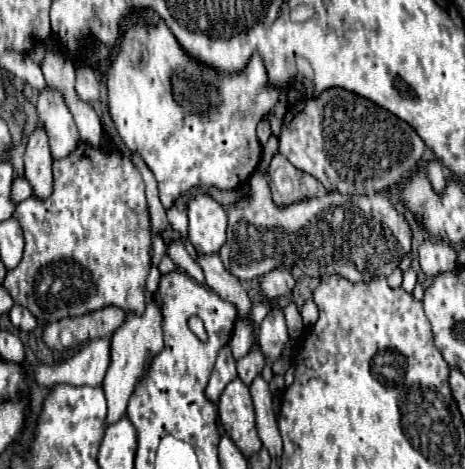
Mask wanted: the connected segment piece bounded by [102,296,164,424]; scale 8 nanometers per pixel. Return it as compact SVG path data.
M152 296L148 298L144 314L136 312L126 312L124 324L112 334L112 362L110 368L104 376L102 388L108 400L108 418L106 424L118 422L126 414L126 404L130 394L134 392L134 386L138 378L144 374L146 366L150 360L164 348L164 338L162 338L162 304Z

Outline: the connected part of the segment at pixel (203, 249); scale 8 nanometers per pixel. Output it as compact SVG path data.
M196 196L188 202L188 240L192 242L192 246L196 248L198 254L216 254L222 244L226 242L226 210L216 202L212 200L210 196Z

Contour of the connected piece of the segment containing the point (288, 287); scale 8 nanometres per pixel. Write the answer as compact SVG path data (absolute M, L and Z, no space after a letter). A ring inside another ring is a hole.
M276 268L276 270L268 272L268 274L260 280L262 294L264 294L268 300L290 294L294 286L296 286L296 278L294 278L292 272L286 270L286 268Z

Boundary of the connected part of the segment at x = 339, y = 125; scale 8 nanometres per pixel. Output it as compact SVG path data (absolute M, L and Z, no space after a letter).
M342 88L324 90L318 98L306 98L300 102L300 108L290 110L284 116L282 136L278 144L278 152L284 154L298 170L318 178L328 192L342 194L376 194L388 190L392 184L400 182L410 170L414 170L424 150L426 146L422 138L406 122L376 106L374 102Z

